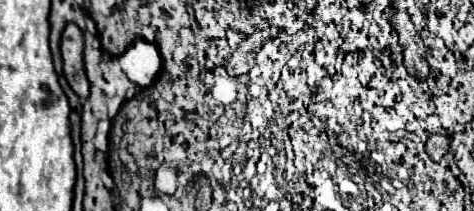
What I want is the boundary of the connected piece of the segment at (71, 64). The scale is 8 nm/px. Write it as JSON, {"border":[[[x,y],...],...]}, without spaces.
{"border":[[[67,24],[61,34],[61,56],[63,72],[71,90],[79,98],[89,96],[89,82],[83,72],[83,34],[77,24]]]}

